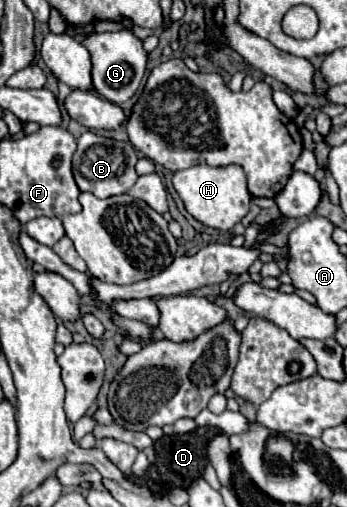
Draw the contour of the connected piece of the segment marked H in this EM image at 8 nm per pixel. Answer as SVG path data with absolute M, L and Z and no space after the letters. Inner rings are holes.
M196 164L192 168L174 172L172 184L176 192L180 194L186 210L200 220L206 226L218 228L218 230L230 230L234 224L238 224L250 210L250 192L246 188L246 174L242 166L228 164L228 166L208 166L208 164Z

